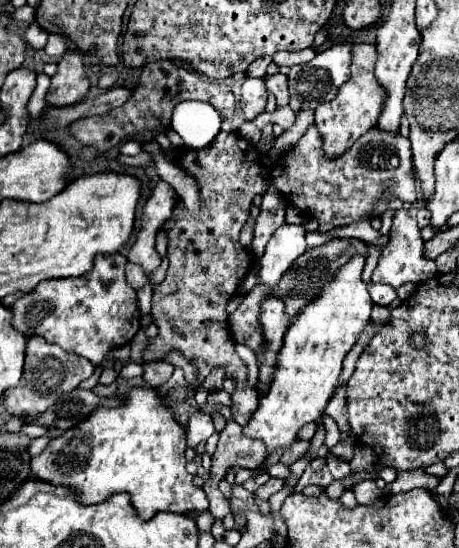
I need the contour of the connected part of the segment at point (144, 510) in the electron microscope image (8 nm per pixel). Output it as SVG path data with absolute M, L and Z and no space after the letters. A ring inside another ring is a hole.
M133 388L125 406L119 408L97 408L85 422L67 430L63 436L55 438L39 456L31 458L31 472L35 480L47 480L53 486L67 486L73 490L81 504L99 504L109 496L127 492L131 496L131 506L137 510L141 520L151 520L157 512L193 512L201 514L209 508L205 492L193 486L193 476L185 470L185 428L173 416L173 412L163 406L161 396L155 390Z

